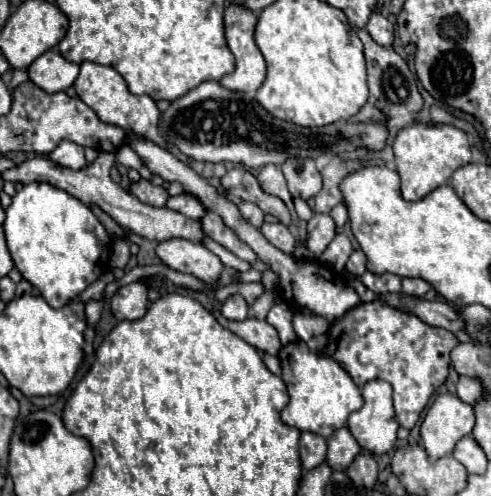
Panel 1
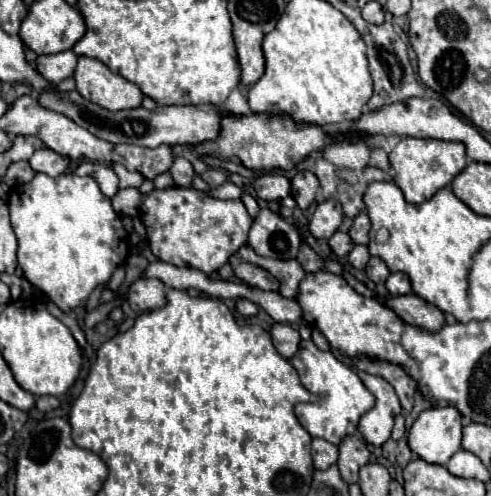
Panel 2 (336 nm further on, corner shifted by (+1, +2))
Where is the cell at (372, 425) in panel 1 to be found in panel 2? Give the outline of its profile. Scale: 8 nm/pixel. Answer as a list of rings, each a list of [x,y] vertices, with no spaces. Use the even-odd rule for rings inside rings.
[[[350,366],[362,383],[368,387],[368,391],[376,397],[376,405],[360,419],[358,431],[370,445],[384,445],[390,439],[390,431],[394,427],[394,417],[400,413],[400,401],[394,393],[394,387],[384,381],[382,377],[374,377],[368,373]]]

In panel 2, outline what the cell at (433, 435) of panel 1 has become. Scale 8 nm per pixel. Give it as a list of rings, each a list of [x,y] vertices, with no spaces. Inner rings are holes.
[[[454,407],[426,409],[408,431],[408,447],[426,463],[446,465],[460,451],[462,415]]]

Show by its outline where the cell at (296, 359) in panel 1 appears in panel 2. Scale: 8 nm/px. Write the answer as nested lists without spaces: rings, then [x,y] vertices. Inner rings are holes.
[[[302,341],[298,353],[290,359],[290,363],[298,371],[302,385],[310,393],[318,395],[316,403],[304,403],[294,409],[298,421],[312,437],[322,437],[338,445],[342,437],[348,437],[358,429],[360,417],[374,407],[374,395],[364,387],[360,377],[348,365],[338,361],[332,353],[320,351],[312,341]]]

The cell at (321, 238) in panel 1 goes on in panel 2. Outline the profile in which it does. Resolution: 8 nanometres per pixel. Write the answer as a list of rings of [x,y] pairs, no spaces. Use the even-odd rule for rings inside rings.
[[[326,199],[316,205],[316,211],[308,223],[308,229],[316,239],[328,239],[338,231],[342,219],[344,219],[344,213],[338,201]]]

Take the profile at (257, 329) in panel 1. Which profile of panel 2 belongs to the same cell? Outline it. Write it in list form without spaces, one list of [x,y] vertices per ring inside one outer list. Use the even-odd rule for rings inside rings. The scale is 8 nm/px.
[[[274,323],[272,329],[272,341],[274,341],[274,347],[278,349],[278,353],[286,359],[294,357],[294,353],[298,351],[298,345],[300,345],[300,335],[298,331],[292,327],[292,325],[284,325],[284,323]]]

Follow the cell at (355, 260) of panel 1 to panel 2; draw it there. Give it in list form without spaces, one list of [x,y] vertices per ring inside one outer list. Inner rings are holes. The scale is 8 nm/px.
[[[354,245],[354,249],[348,253],[348,263],[354,269],[366,269],[368,259],[370,259],[370,253],[368,253],[368,247],[364,245]]]

